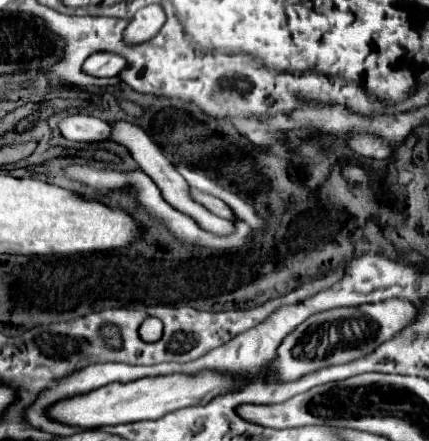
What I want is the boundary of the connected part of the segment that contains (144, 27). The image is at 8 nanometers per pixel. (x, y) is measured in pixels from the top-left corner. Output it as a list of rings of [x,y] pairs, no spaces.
[[[153,3],[153,5],[147,5],[137,11],[137,15],[129,23],[125,35],[127,35],[129,43],[143,43],[143,41],[155,37],[155,33],[159,33],[159,29],[163,27],[163,23],[165,23],[165,11],[161,5]]]

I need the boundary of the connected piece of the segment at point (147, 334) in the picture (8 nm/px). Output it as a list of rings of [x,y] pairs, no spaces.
[[[147,317],[139,327],[139,335],[147,343],[159,341],[159,337],[163,335],[163,323],[159,319],[155,319],[155,317]]]

